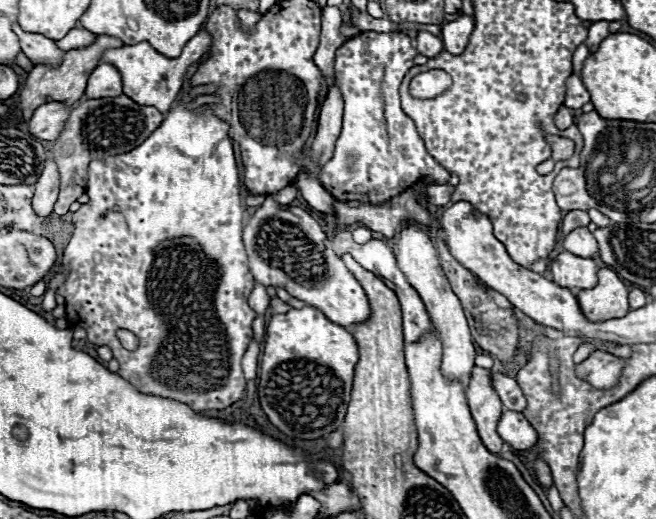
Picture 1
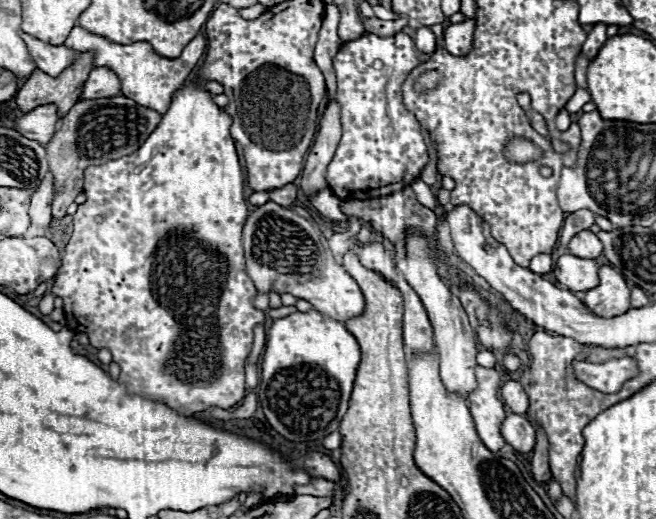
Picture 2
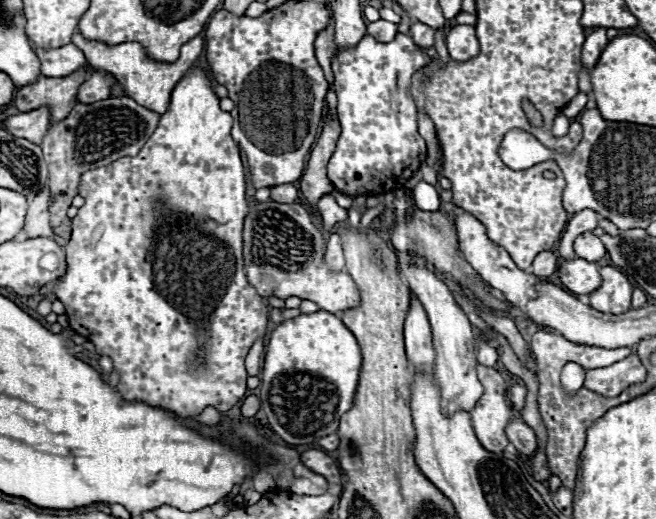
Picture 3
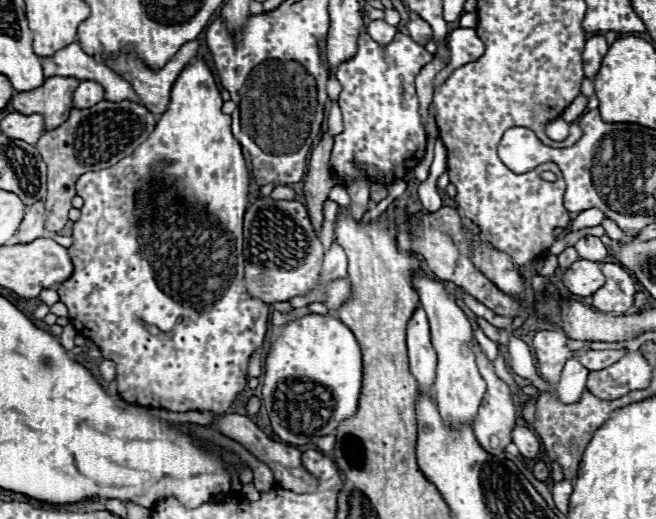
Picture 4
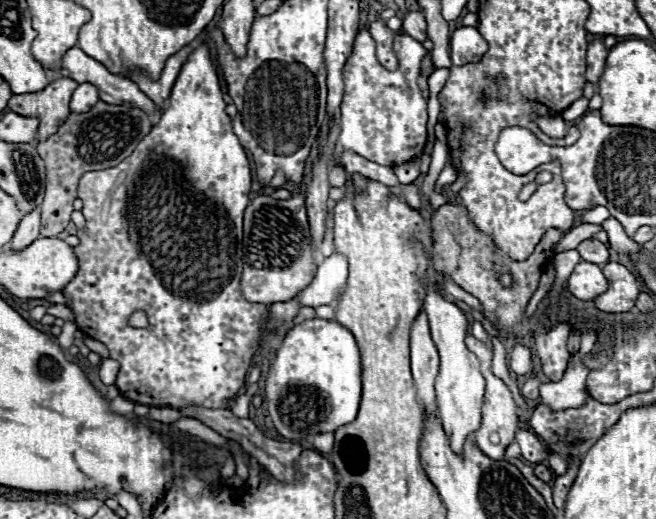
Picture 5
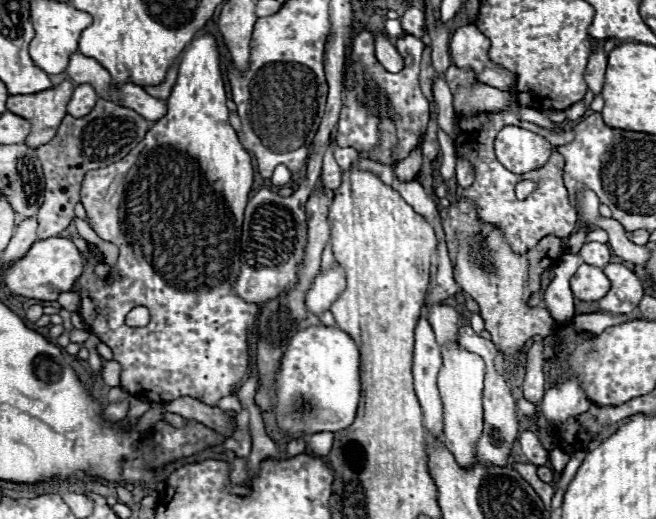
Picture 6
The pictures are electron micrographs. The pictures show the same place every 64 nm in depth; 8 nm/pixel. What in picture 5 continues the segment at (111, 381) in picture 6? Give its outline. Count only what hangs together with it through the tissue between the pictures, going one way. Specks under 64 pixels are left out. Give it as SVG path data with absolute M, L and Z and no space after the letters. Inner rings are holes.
M102 360L100 364L100 378L104 384L114 384L116 382L116 374L118 374L120 364L116 360Z

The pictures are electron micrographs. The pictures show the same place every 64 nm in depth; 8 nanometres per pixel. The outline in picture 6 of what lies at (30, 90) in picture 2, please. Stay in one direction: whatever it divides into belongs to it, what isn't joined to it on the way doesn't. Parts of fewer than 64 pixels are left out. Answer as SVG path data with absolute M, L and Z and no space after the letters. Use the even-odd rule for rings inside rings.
M64 80L62 84L38 94L8 98L8 110L32 122L32 132L26 138L26 144L30 148L38 148L54 138L62 118L66 116L66 104L72 92L74 84L70 80Z

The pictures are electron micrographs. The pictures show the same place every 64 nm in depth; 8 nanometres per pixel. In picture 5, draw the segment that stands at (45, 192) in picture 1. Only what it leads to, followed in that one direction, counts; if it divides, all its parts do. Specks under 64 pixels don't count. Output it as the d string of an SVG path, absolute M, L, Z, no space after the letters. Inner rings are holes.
M38 206L38 208L34 208L32 212L28 212L22 218L16 234L12 236L10 244L14 248L10 248L10 250L22 250L22 248L26 248L30 242L34 242L40 236L40 228L42 228L42 218L40 218L40 206Z

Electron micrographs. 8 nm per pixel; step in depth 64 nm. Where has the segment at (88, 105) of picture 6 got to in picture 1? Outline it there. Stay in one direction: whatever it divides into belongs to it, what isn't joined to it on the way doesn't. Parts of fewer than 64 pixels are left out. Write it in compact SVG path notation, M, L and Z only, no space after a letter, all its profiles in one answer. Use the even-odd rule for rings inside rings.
M100 64L88 78L88 98L114 98L122 94L122 76L114 66Z

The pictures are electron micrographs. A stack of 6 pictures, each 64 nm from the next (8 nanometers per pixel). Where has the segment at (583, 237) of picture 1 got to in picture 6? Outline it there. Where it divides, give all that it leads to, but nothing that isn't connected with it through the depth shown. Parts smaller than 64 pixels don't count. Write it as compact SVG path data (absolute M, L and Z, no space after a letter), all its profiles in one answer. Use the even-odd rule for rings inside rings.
M588 242L582 246L580 256L586 264L604 268L610 262L610 248L606 244L600 244L600 242Z

